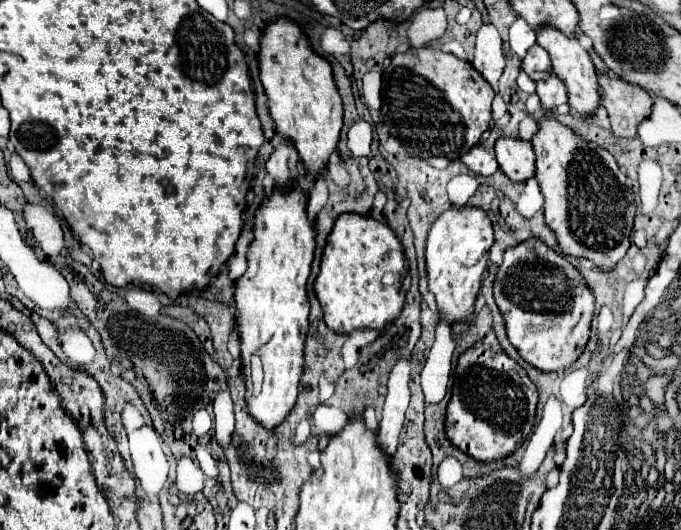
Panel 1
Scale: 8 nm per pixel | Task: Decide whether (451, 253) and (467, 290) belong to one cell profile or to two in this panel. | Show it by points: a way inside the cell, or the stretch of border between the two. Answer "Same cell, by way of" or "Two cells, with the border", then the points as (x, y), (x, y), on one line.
Same cell, by way of (463, 290)

